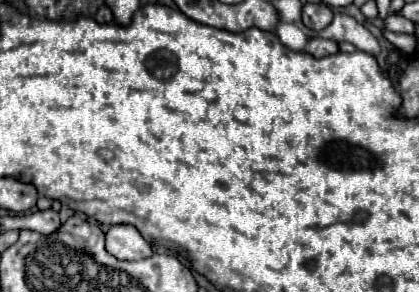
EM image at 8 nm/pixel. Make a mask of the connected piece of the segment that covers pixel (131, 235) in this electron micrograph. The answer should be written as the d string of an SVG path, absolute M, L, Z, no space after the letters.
M119 224L107 232L107 252L117 260L143 260L153 254L151 244L139 234L135 226Z

